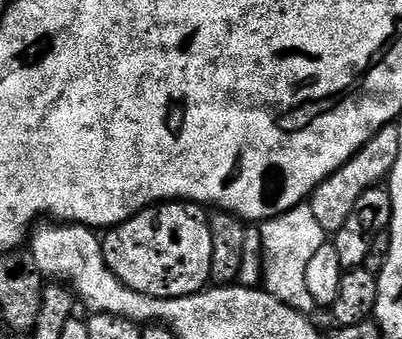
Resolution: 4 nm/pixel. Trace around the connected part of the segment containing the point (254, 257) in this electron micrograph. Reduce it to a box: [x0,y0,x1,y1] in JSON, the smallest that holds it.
[239,204,326,314]

